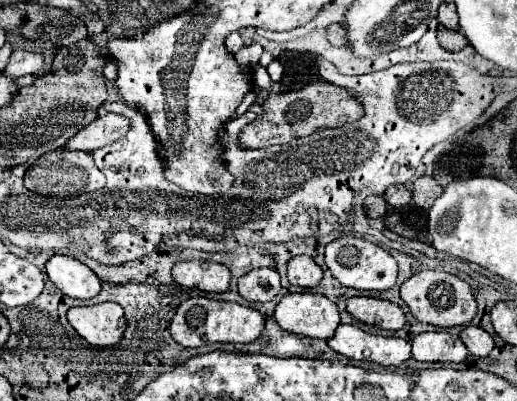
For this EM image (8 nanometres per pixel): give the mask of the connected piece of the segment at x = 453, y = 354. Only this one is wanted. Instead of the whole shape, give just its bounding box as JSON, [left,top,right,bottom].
[412,333,468,363]

